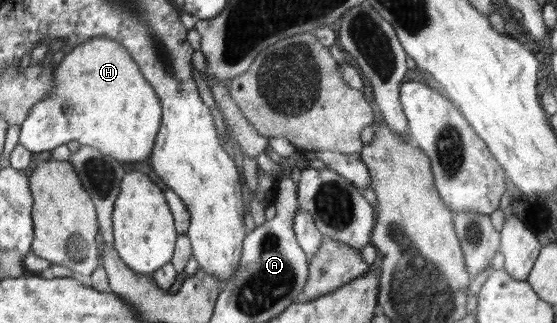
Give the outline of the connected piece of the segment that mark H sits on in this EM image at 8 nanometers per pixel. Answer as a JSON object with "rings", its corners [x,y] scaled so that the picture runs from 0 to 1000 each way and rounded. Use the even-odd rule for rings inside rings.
{"rings":[[[163,115],[136,139],[99,211],[99,263],[83,307],[65,319],[34,399],[34,446],[56,474],[92,467],[102,452],[138,437],[145,449],[171,455],[181,474],[203,486],[219,508],[268,492],[284,402],[291,381],[291,328],[271,260],[260,251],[250,204],[224,142],[199,118]]]}

